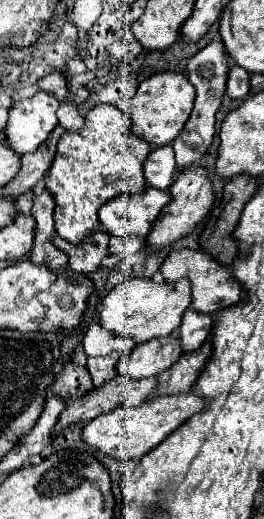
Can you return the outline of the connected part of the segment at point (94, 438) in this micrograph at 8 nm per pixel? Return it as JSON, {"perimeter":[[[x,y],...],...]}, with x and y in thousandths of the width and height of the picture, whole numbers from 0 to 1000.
{"perimeter":[[[723,755],[670,759],[655,767],[564,767],[511,786],[443,782],[413,798],[367,802],[322,817],[314,852],[443,886],[527,886],[754,790],[769,790],[769,771]]]}

